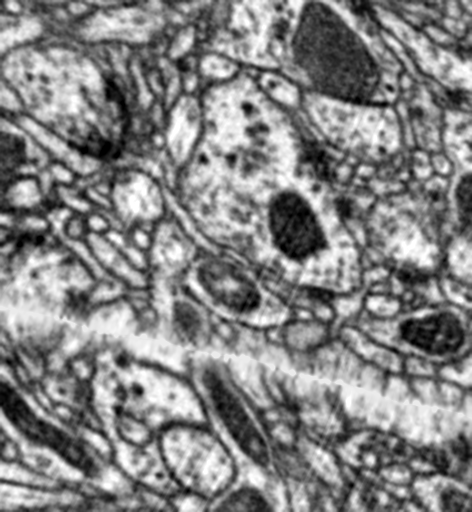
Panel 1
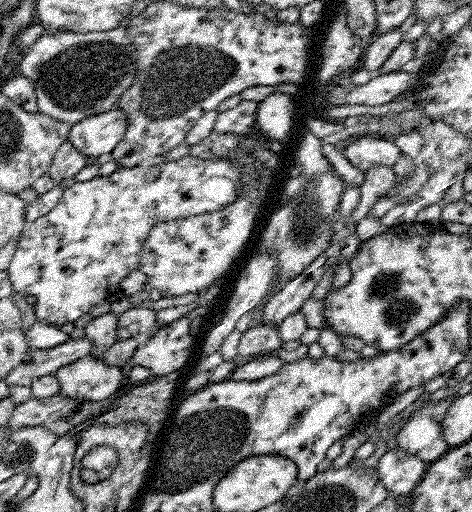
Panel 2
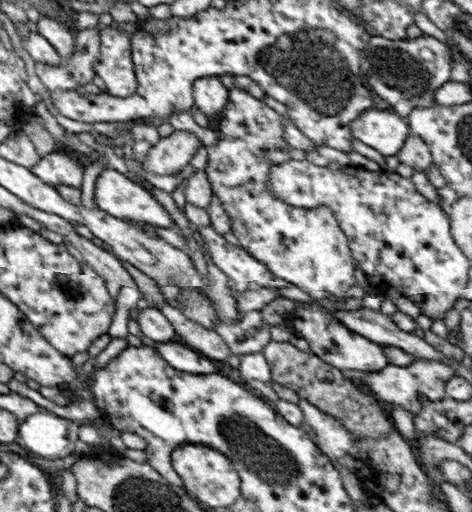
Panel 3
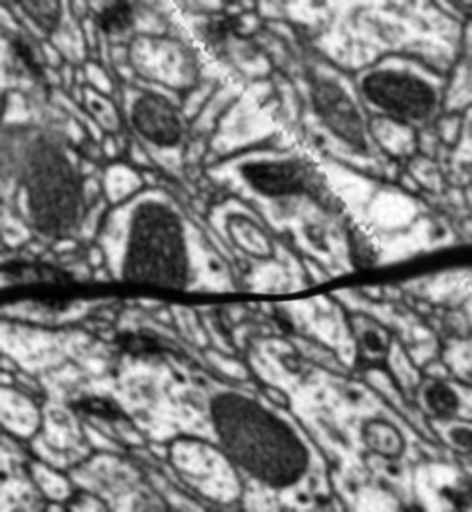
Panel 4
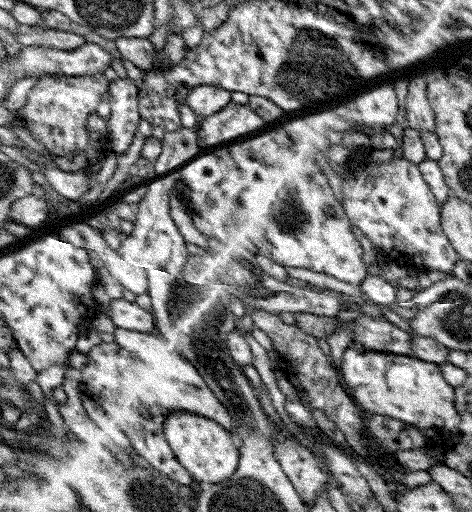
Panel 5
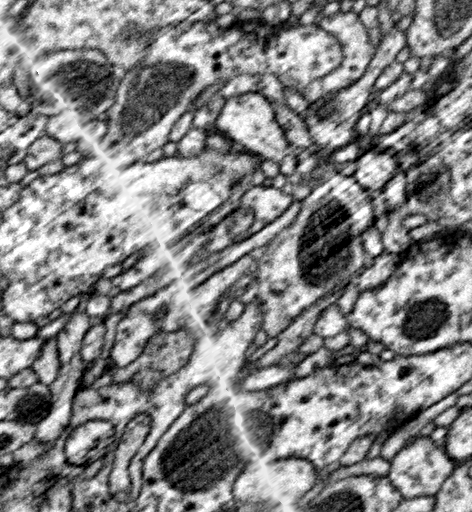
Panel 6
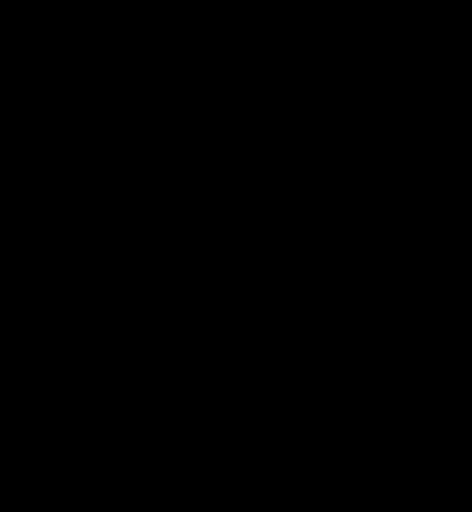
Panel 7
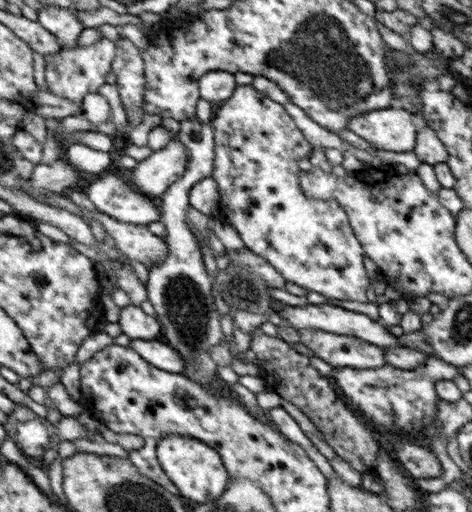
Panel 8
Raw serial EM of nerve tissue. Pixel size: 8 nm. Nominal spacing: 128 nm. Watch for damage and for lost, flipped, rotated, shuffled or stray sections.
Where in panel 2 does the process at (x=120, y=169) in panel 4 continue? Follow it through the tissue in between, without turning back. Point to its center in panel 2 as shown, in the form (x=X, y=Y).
(x=363, y=153)

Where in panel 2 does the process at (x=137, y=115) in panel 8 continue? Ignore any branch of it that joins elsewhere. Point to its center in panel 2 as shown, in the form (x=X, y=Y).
(x=338, y=50)

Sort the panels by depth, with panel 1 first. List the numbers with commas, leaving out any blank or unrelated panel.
1, 5, 8, 3, 2, 6, 4

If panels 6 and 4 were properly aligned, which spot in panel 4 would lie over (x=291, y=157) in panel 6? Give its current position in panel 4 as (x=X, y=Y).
(x=195, y=169)

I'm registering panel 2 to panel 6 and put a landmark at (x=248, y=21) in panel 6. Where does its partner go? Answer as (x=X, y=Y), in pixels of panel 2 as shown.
(x=279, y=26)

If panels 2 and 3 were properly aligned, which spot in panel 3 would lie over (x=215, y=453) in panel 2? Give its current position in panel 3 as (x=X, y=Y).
(x=241, y=452)

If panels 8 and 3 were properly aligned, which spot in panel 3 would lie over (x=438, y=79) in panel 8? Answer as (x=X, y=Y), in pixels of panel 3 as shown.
(x=427, y=79)

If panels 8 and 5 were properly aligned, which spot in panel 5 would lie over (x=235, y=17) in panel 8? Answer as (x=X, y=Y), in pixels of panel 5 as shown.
(x=226, y=38)

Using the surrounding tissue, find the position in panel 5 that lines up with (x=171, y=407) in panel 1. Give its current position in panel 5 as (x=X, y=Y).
(x=172, y=386)

